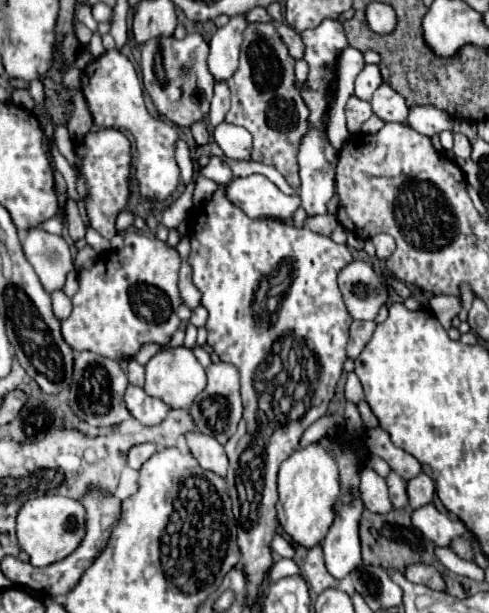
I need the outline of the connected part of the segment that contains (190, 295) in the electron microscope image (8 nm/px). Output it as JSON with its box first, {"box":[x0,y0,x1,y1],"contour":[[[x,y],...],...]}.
{"box":[178,263,202,309],"contour":[[[182,263],[178,289],[180,289],[180,295],[182,295],[182,303],[184,303],[188,309],[194,309],[194,307],[200,305],[202,293],[200,293],[200,291],[194,287],[194,283],[192,283],[192,269],[190,269],[188,263]]]}

